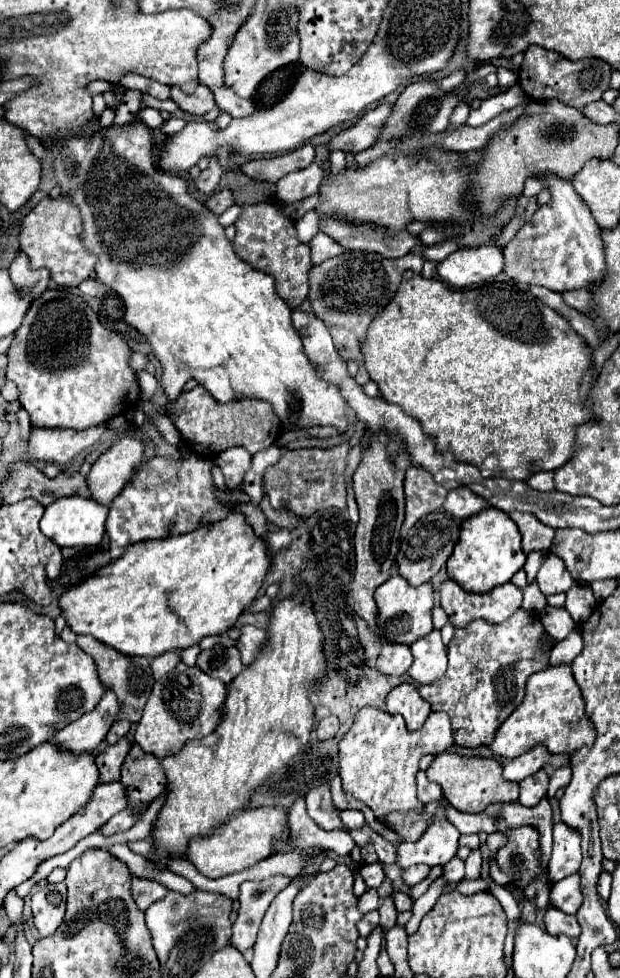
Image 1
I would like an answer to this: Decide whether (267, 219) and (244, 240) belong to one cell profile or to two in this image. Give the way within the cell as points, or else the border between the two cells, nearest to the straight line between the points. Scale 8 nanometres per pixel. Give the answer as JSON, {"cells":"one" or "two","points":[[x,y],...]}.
{"cells":"one","points":[[254,226]]}

